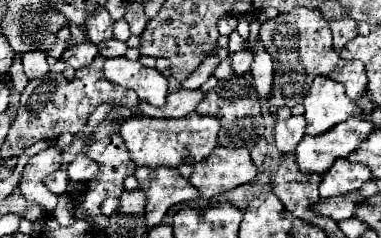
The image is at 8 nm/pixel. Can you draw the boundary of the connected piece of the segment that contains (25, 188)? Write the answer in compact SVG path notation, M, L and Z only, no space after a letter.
M48 147L46 151L36 153L28 161L18 185L20 195L26 200L37 201L44 214L53 213L58 203L58 196L46 189L44 177L60 169L60 165L62 165L62 153L54 147Z

